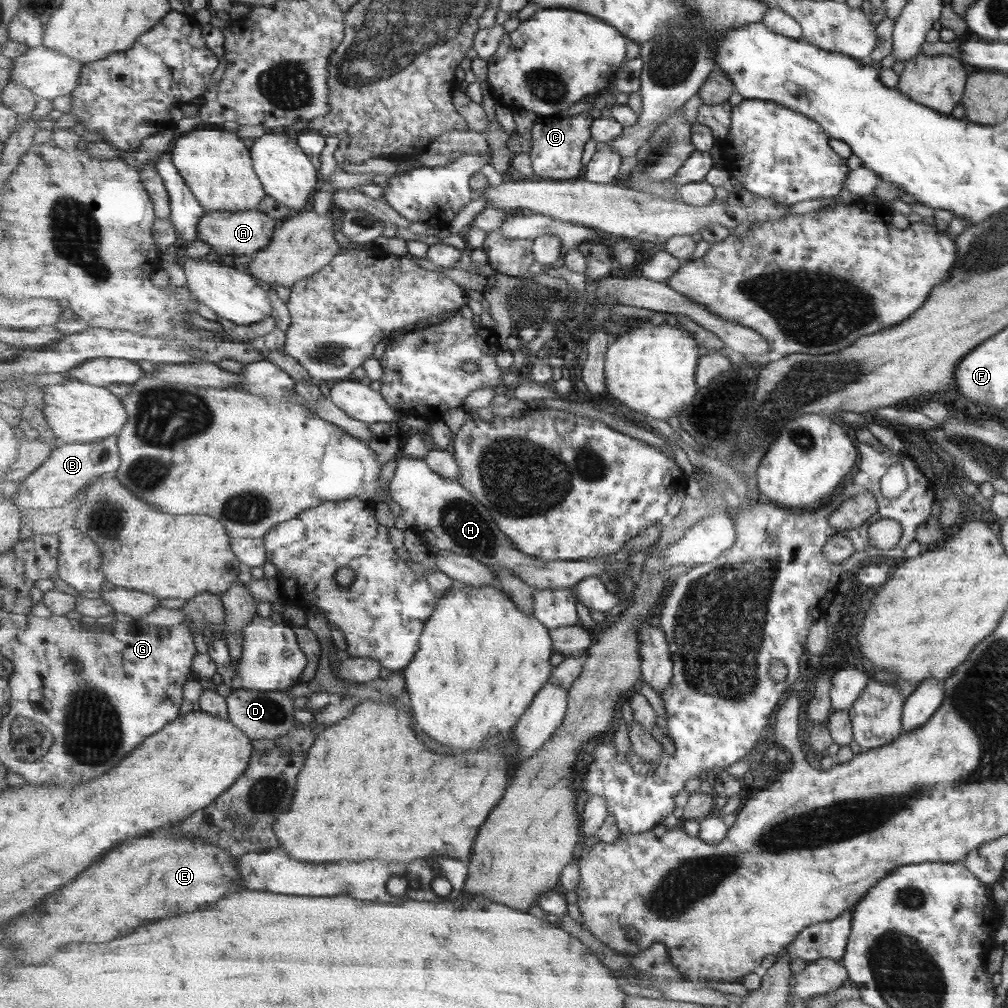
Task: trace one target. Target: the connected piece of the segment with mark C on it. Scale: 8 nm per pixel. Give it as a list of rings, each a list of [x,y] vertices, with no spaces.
[[[589,112],[581,113],[569,118],[566,116],[539,116],[535,121],[532,132],[532,146],[530,158],[534,174],[542,179],[551,181],[572,181],[581,176],[585,170],[581,164],[585,144],[593,138],[592,126],[594,120]]]

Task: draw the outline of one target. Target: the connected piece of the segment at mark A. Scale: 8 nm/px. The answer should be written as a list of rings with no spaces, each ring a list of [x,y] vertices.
[[[259,210],[243,212],[207,212],[199,223],[199,238],[211,245],[211,248],[220,254],[255,254],[262,251],[273,240],[277,224],[271,216]]]

